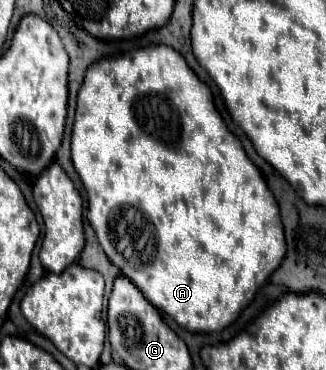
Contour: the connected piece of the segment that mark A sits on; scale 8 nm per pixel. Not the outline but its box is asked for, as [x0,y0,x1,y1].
[71,45,285,333]

